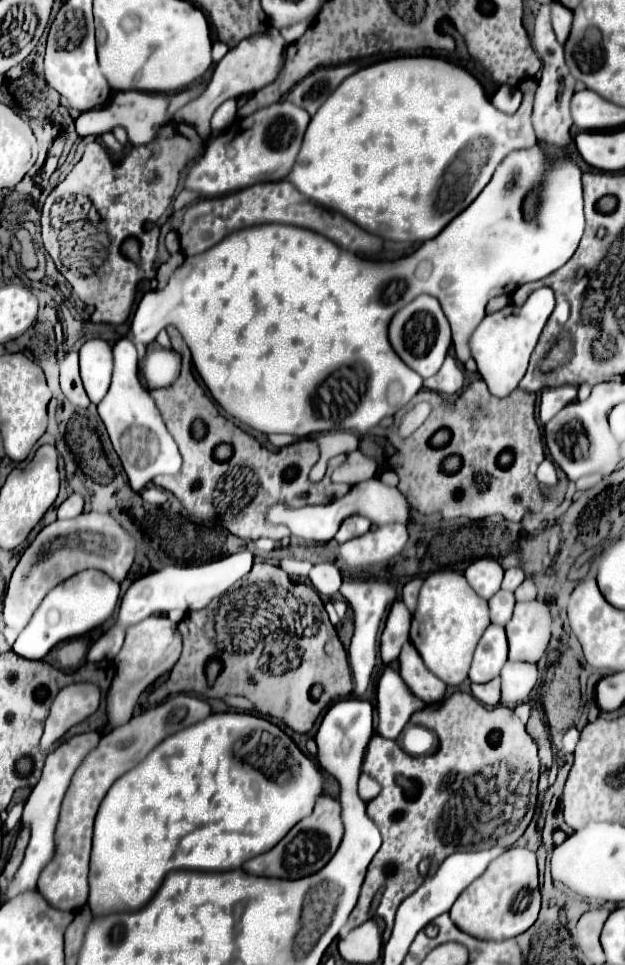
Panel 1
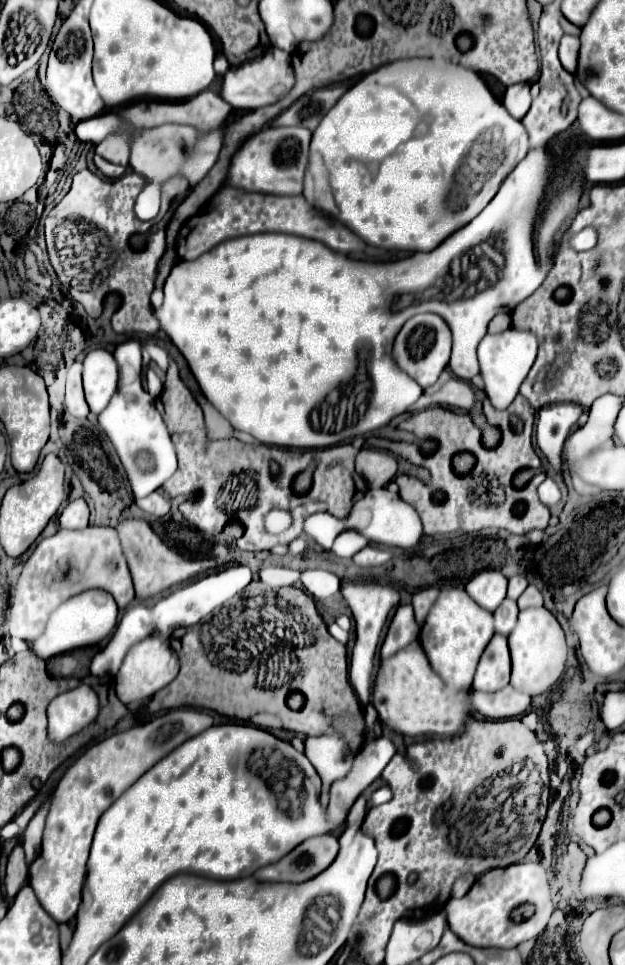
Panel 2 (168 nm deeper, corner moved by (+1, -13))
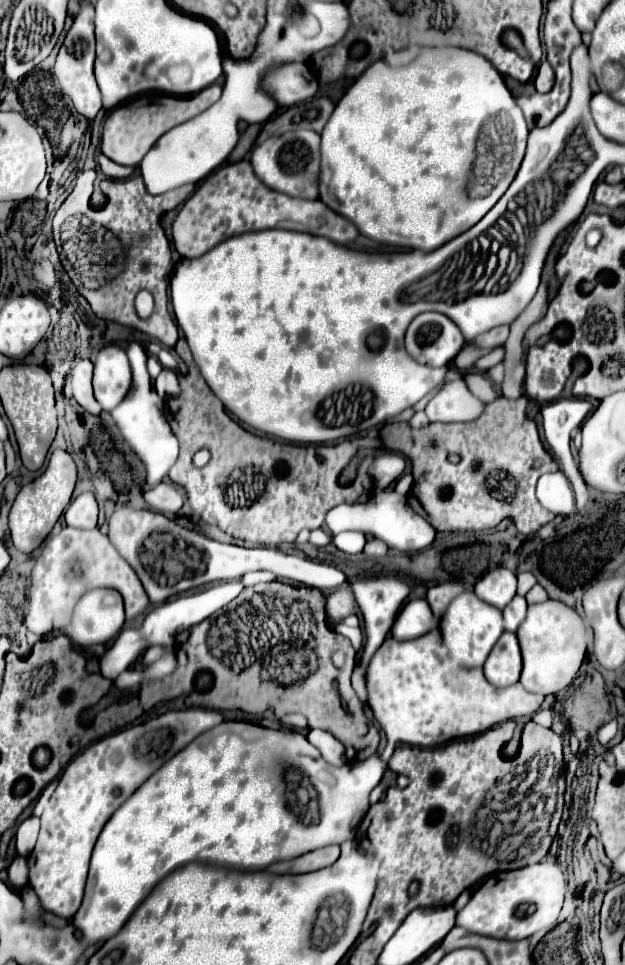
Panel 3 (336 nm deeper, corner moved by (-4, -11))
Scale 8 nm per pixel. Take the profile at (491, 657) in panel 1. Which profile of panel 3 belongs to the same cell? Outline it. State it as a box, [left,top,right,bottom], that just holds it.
[485,632,521,688]

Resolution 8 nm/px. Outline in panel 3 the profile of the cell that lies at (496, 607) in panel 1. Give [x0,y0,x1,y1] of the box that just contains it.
[503,596,527,632]

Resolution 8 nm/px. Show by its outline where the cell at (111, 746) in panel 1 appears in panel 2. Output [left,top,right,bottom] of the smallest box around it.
[30,708,212,922]

